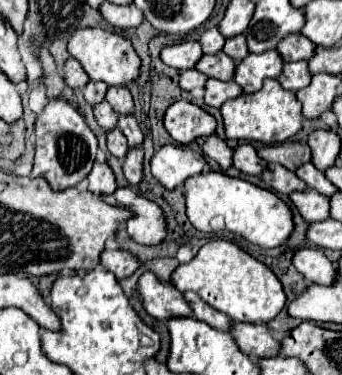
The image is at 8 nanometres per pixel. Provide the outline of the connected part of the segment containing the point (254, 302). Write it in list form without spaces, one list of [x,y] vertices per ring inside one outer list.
[[[225,239],[205,243],[189,263],[179,265],[171,273],[171,283],[183,293],[199,293],[205,303],[209,303],[217,311],[231,315],[231,319],[237,323],[269,323],[285,307],[285,293],[275,273],[267,265],[239,249],[233,241]]]

